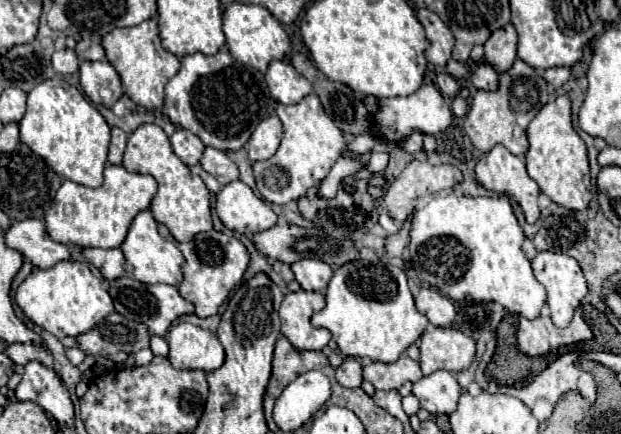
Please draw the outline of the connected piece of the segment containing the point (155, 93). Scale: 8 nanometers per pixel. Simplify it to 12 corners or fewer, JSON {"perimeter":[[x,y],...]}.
{"perimeter":[[158,19],[110,31],[108,61],[128,97],[164,105],[180,59],[162,47]]}

